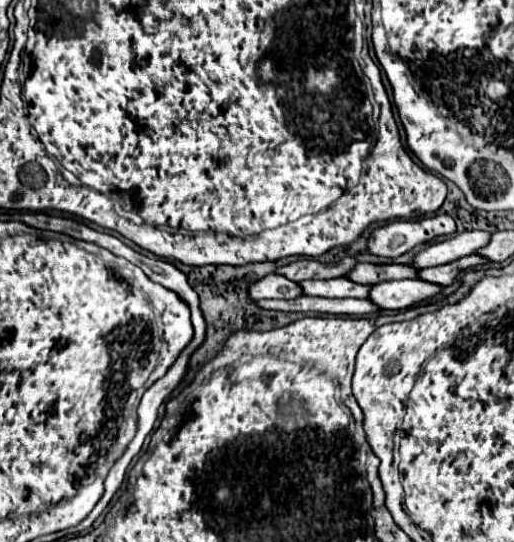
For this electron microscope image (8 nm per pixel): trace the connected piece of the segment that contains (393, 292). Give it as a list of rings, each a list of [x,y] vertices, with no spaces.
[[[394,280],[372,286],[370,300],[382,310],[406,310],[442,294],[442,286],[426,280]]]

